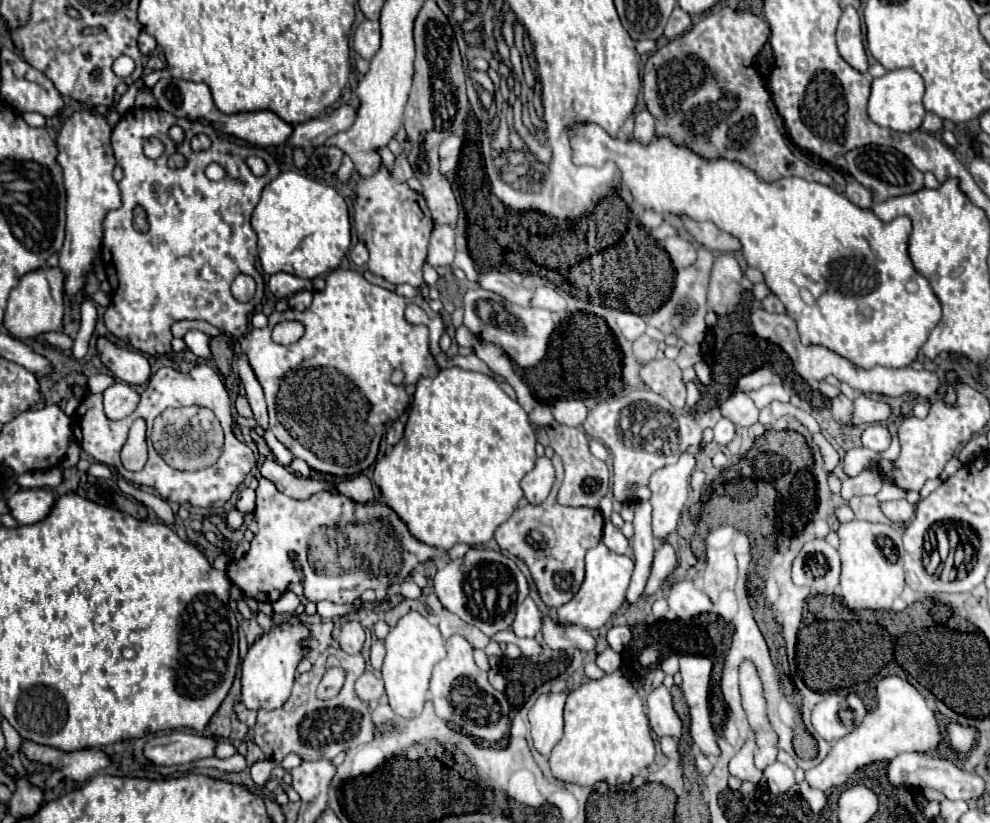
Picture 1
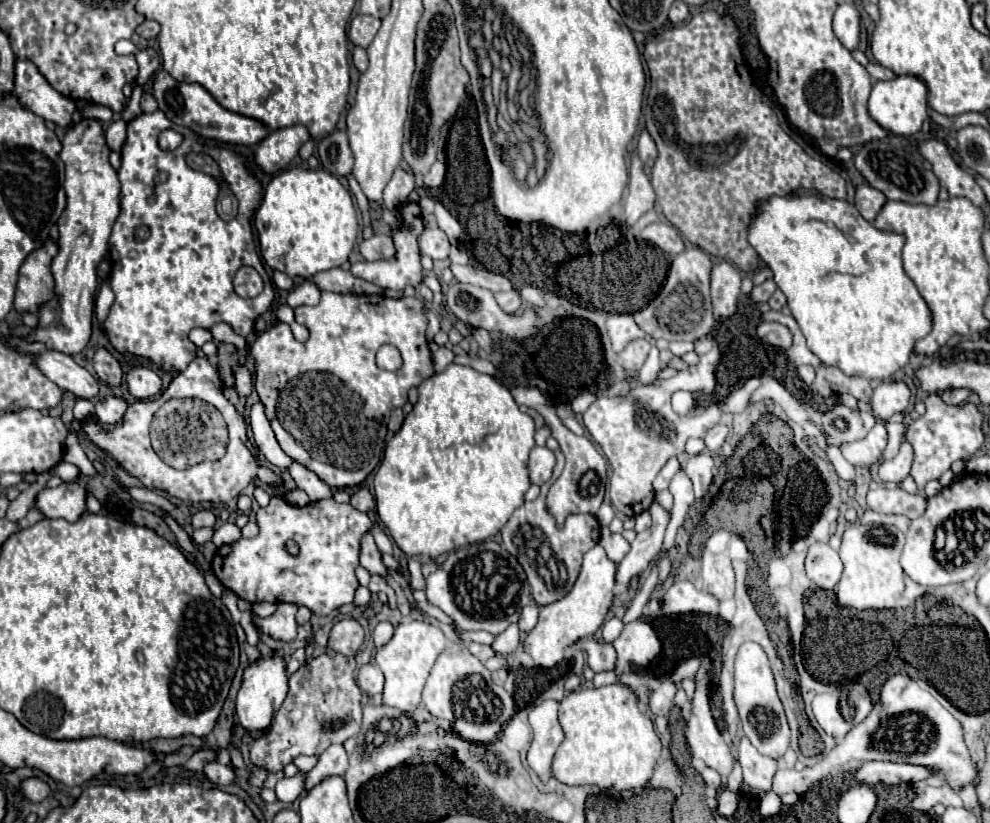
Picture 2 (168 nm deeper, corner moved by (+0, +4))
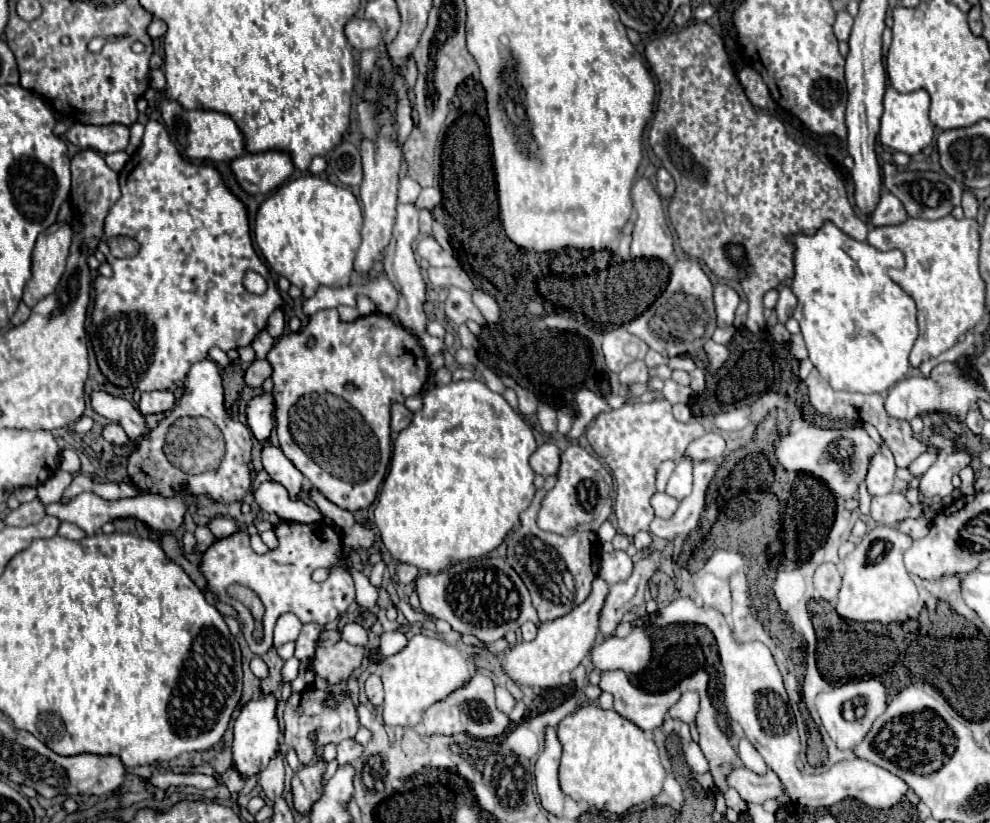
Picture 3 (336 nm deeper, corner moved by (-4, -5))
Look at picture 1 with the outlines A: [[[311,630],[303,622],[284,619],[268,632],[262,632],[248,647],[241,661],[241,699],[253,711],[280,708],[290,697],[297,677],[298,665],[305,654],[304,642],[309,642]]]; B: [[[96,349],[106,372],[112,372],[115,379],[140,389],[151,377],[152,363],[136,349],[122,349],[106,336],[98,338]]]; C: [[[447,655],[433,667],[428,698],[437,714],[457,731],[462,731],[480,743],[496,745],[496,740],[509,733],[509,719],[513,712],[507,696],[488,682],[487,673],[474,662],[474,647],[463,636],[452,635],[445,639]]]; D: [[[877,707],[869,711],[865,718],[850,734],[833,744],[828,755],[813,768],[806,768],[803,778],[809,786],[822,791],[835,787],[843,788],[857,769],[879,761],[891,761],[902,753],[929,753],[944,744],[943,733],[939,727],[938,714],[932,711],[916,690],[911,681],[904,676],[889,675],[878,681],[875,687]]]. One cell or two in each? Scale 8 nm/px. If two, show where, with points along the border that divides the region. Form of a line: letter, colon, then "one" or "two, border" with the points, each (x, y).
A: one
B: one
C: one
D: one

